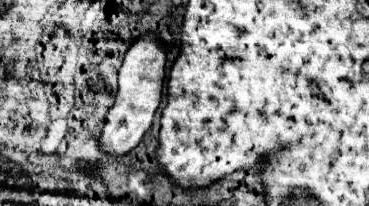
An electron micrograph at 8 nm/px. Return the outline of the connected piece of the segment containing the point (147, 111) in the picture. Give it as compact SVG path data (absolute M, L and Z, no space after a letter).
M152 34L138 38L132 46L130 52L124 56L124 64L118 74L118 92L116 100L110 106L106 114L104 128L98 136L98 146L102 148L104 154L120 158L126 156L132 148L138 146L142 136L148 132L152 126L152 118L156 108L160 106L162 100L162 82L164 82L164 68L166 68L166 52L164 46L154 40Z

